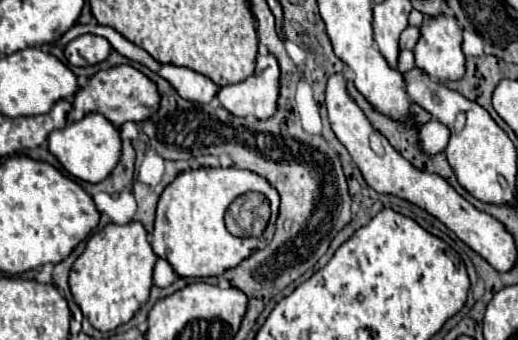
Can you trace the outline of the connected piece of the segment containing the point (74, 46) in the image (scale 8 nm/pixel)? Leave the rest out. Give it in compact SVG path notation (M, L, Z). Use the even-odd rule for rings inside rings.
M81 35L65 45L65 57L69 65L77 65L77 67L95 65L107 59L109 53L111 53L109 41L97 35Z

